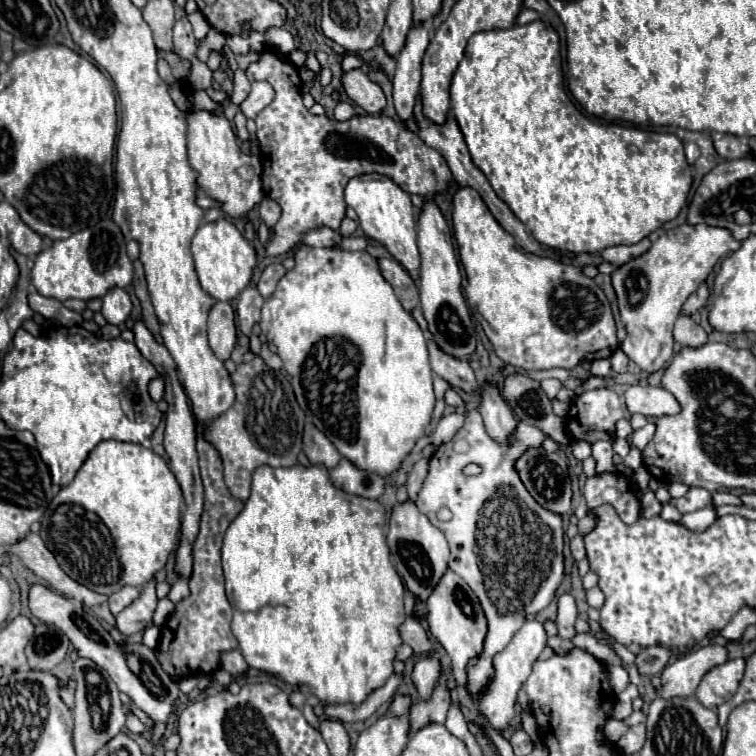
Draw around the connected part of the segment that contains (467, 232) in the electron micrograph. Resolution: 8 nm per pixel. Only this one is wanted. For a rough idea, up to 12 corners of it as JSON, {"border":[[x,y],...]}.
{"border":[[453,195],[465,297],[505,365],[575,369],[619,343],[579,267]]}

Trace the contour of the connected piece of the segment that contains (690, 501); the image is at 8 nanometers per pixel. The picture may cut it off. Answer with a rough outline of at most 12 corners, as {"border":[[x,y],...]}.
{"border":[[691,487],[687,495],[673,497],[669,503],[679,513],[703,509],[711,503],[711,493]]}

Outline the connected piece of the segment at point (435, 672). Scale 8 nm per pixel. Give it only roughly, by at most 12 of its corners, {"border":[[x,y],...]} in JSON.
{"border":[[437,653],[415,663],[411,675],[425,701],[441,677]]}

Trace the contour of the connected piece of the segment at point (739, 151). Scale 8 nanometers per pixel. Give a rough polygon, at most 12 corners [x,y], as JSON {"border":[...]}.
{"border":[[723,135],[715,151],[723,159],[741,159],[749,153],[743,139]]}

